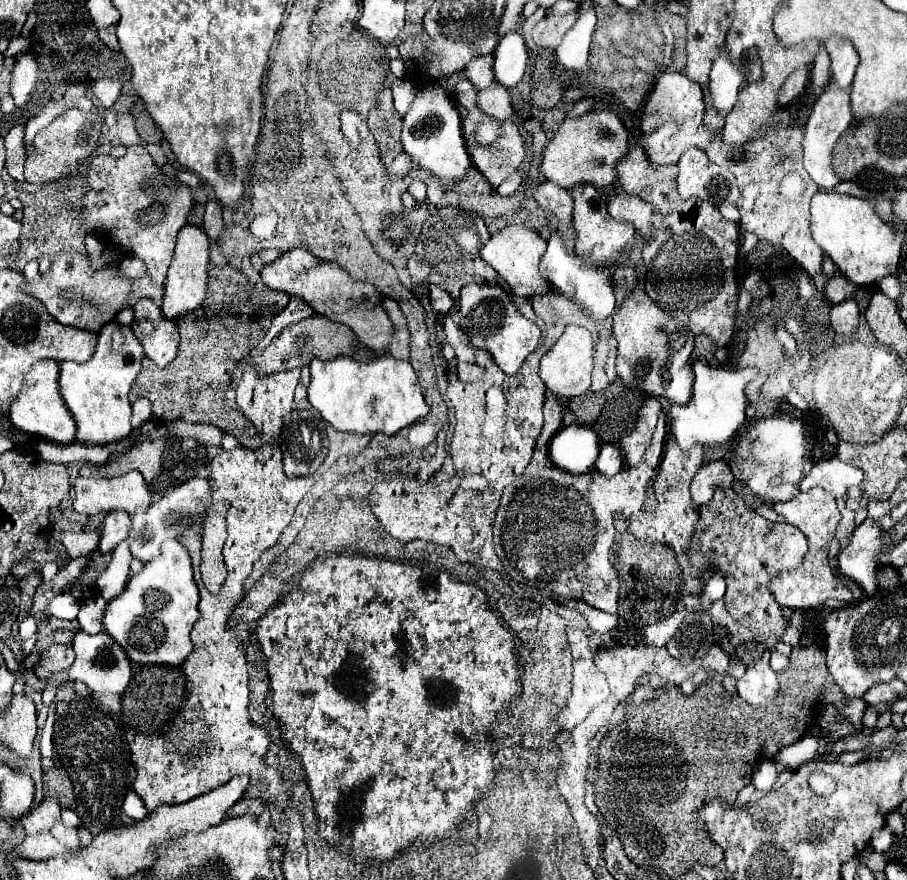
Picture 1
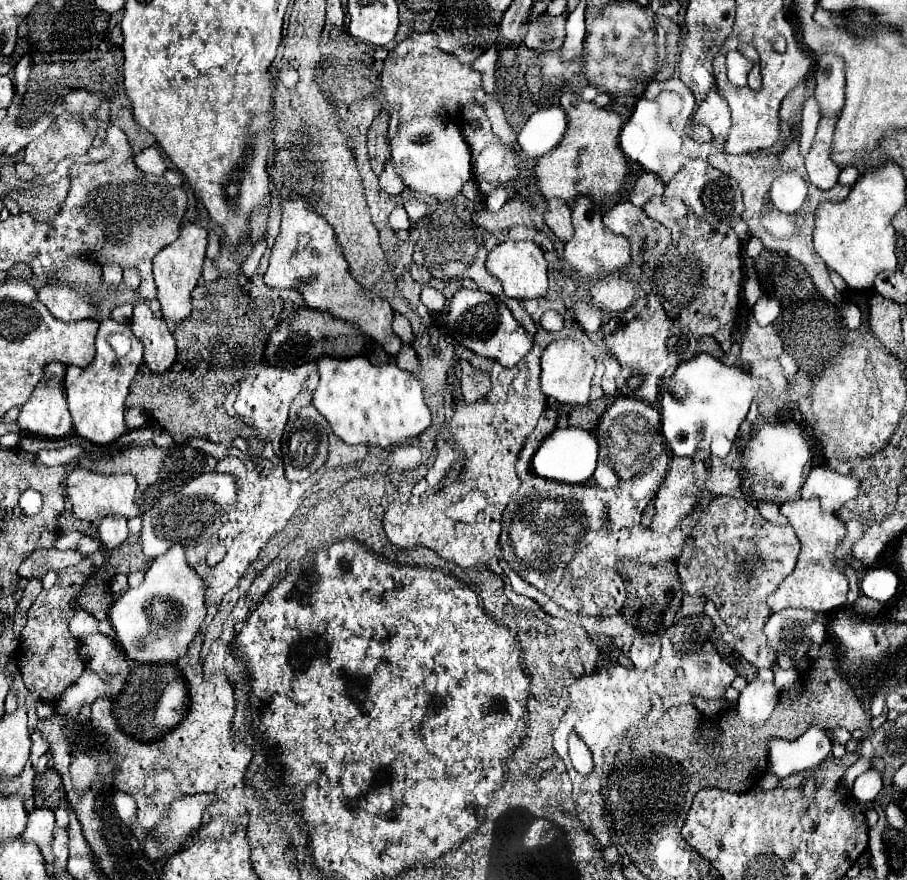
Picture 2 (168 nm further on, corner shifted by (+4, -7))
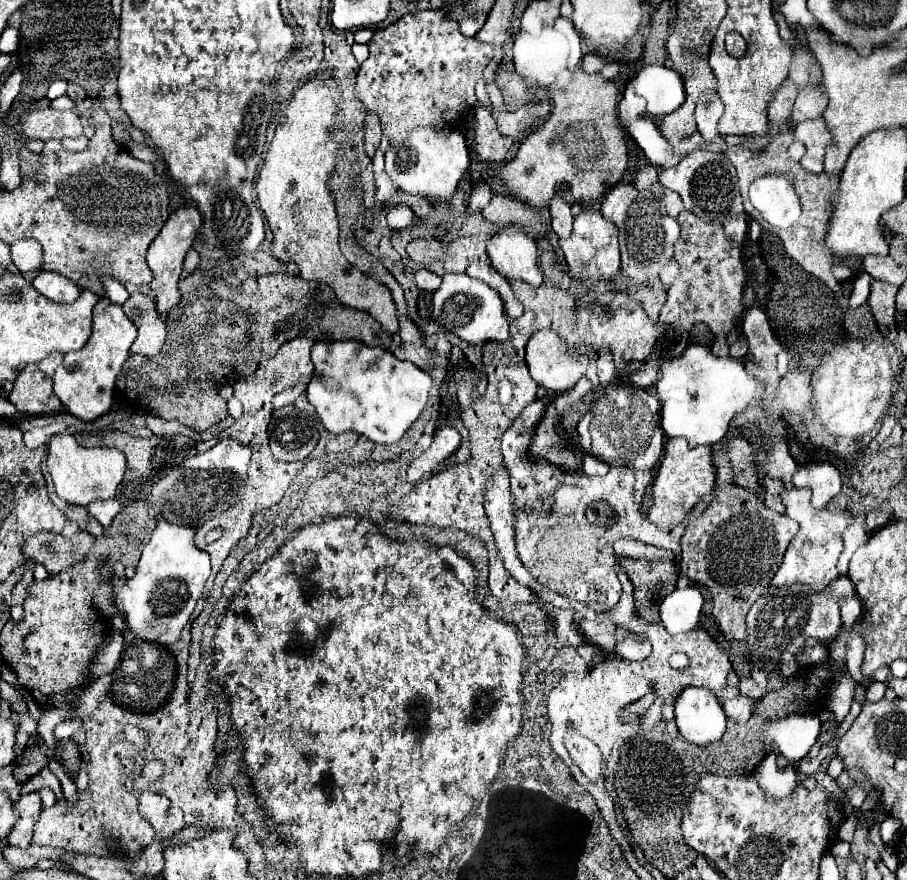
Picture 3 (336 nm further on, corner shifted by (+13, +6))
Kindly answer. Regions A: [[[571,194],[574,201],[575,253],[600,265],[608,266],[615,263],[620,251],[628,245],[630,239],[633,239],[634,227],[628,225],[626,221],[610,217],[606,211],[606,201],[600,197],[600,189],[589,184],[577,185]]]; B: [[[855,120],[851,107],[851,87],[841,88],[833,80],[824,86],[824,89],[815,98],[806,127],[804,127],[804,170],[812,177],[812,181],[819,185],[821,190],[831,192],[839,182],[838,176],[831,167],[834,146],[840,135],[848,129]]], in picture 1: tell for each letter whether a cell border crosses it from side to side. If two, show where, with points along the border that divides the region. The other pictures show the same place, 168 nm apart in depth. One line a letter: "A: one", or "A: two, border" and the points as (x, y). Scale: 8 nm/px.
A: one
B: one

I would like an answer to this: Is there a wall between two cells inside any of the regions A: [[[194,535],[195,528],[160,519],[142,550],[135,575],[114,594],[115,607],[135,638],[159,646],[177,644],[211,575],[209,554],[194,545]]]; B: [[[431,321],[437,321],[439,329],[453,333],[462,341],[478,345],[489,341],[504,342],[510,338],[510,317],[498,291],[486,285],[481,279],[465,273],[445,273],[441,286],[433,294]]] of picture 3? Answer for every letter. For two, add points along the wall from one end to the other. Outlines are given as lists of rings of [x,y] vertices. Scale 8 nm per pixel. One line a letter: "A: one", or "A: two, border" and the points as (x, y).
A: one
B: one

